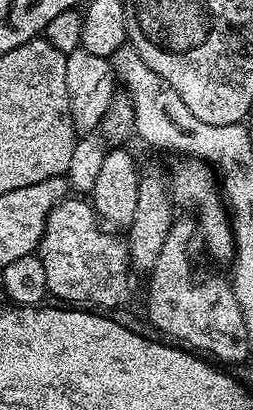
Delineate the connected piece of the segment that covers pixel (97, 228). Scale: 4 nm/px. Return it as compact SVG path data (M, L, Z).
M65 196L50 212L50 216L46 216L46 228L44 229L44 235L38 247L38 255L46 272L47 293L51 295L51 297L56 297L53 299L59 300L61 303L75 304L80 308L104 308L100 306L126 305L127 302L131 300L132 293L136 290L136 282L132 279L132 277L134 277L134 271L132 269L132 262L128 259L128 243L121 235L119 238L116 234L119 233L106 228L104 223L100 221L100 217L98 217L96 210L92 207L91 201L85 200L80 196Z

